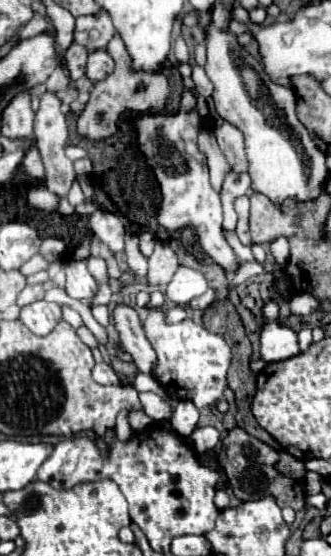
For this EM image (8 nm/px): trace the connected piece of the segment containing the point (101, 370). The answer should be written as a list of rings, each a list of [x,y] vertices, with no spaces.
[[[106,362],[96,364],[96,366],[94,366],[94,370],[92,370],[92,376],[94,376],[94,380],[96,380],[98,384],[108,384],[108,386],[124,386],[124,384],[120,382],[118,374],[114,372],[114,368],[112,368],[110,364],[106,364]]]

